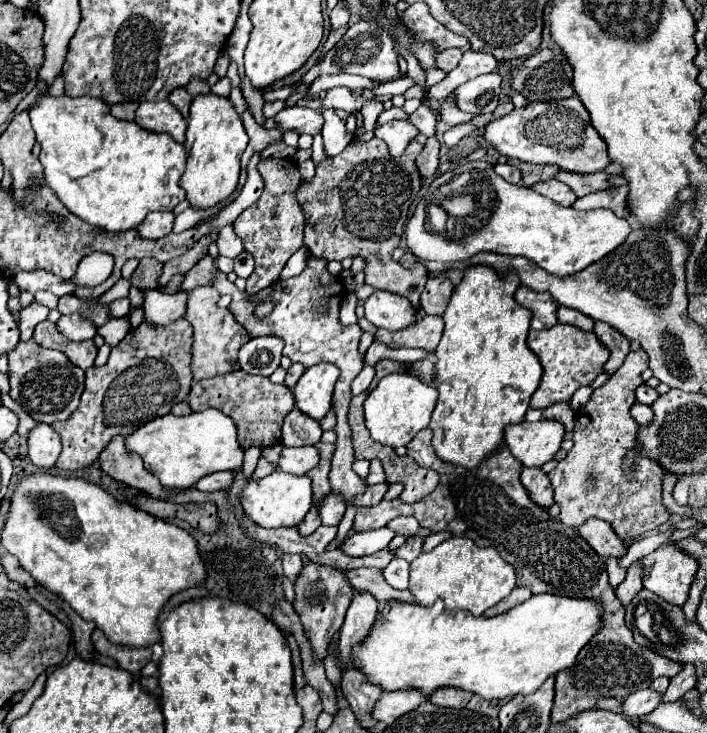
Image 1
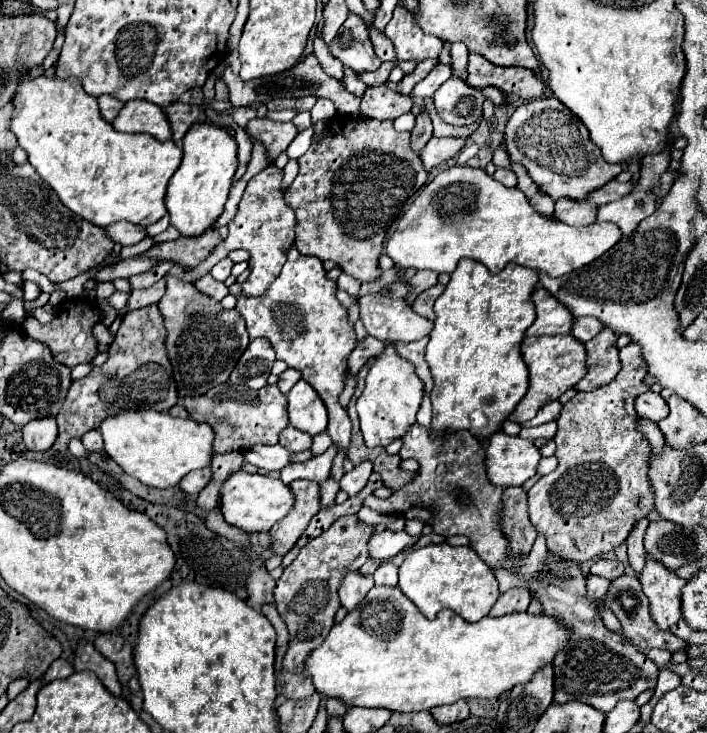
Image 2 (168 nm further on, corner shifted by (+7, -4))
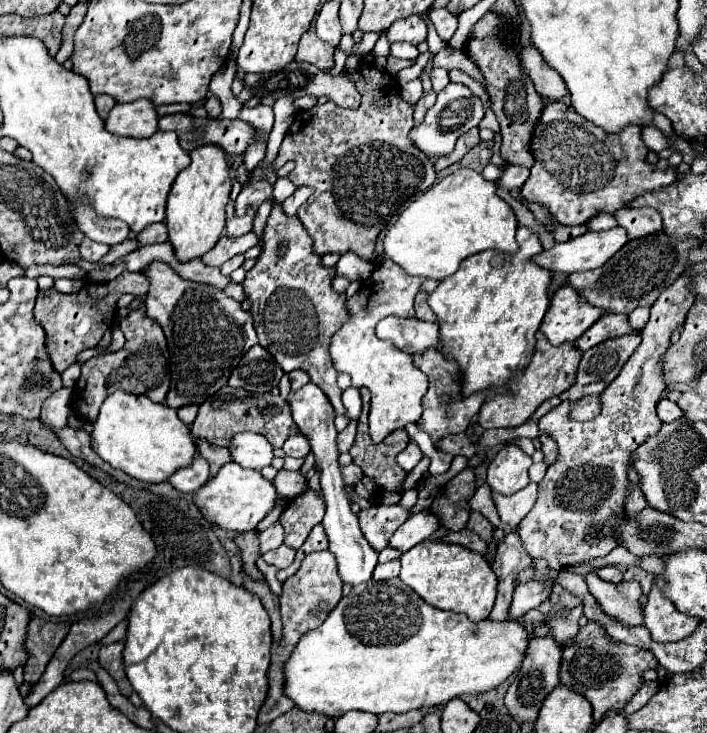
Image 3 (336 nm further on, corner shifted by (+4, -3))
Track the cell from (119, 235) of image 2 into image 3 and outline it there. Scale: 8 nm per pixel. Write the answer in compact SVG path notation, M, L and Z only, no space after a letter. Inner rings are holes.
M72 206L72 212L76 214L76 222L80 222L80 230L84 230L84 234L94 242L114 246L130 236L130 228L126 222L98 216L90 206Z

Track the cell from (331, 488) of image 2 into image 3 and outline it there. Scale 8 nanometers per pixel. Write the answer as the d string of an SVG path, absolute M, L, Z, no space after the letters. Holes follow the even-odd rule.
M308 382L306 386L302 386L300 390L296 390L290 398L290 408L292 408L292 418L298 426L298 430L310 440L312 452L316 456L316 468L320 472L320 488L322 488L322 500L326 504L326 514L322 520L322 526L326 530L328 536L328 550L336 556L338 562L338 574L342 578L344 584L350 586L358 586L362 582L368 582L372 578L372 572L376 568L378 562L378 554L372 550L372 546L368 546L366 538L362 536L360 528L358 528L358 518L356 514L350 510L348 498L346 498L346 484L342 480L342 472L340 472L340 464L338 464L338 446L336 446L336 428L334 428L334 408L328 402L326 394L312 382Z

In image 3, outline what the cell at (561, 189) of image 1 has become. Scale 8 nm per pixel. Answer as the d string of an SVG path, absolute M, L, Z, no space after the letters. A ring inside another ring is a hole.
M600 212L596 214L594 218L590 218L586 224L584 224L588 230L610 230L616 226L616 220L612 214L606 214L606 212Z

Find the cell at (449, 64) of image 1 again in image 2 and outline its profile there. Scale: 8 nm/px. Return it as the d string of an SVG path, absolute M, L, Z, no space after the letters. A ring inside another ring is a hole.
M437 63L437 65L431 69L431 73L429 73L421 83L415 85L415 89L413 89L413 97L417 97L417 99L433 97L433 93L435 93L435 91L437 91L449 77L451 77L451 69L449 69L447 65Z

